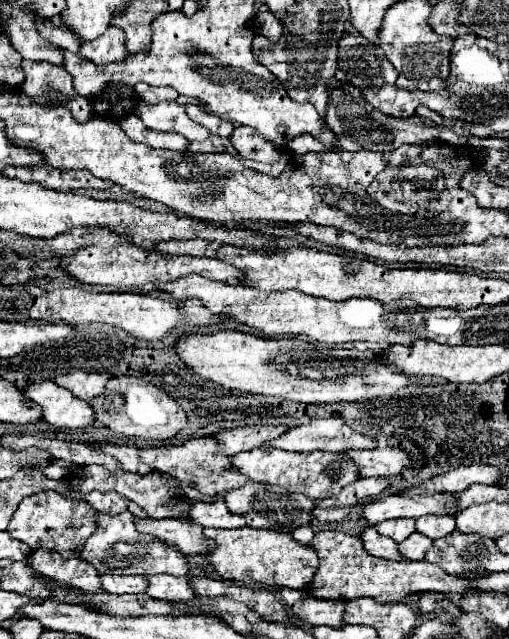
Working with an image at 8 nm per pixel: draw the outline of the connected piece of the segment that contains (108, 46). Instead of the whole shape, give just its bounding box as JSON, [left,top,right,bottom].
[79,27,127,67]

